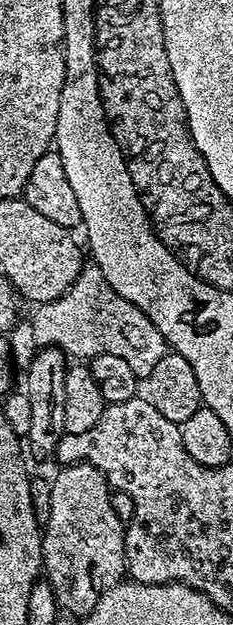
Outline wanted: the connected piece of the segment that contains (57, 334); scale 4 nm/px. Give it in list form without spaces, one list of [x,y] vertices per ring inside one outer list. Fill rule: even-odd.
[[[93,263],[81,268],[74,285],[62,298],[39,304],[35,311],[32,335],[37,346],[57,347],[76,359],[113,354],[129,363],[138,379],[147,379],[158,361],[168,353],[167,343],[157,326],[137,306],[117,293]]]

